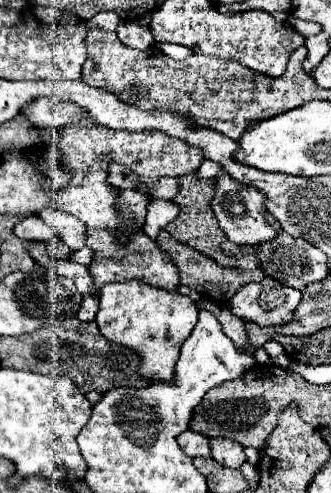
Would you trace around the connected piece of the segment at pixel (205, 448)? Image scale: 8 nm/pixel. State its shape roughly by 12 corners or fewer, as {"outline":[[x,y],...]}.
{"outline":[[185,430],[177,436],[181,450],[195,456],[209,456],[207,438]]}

